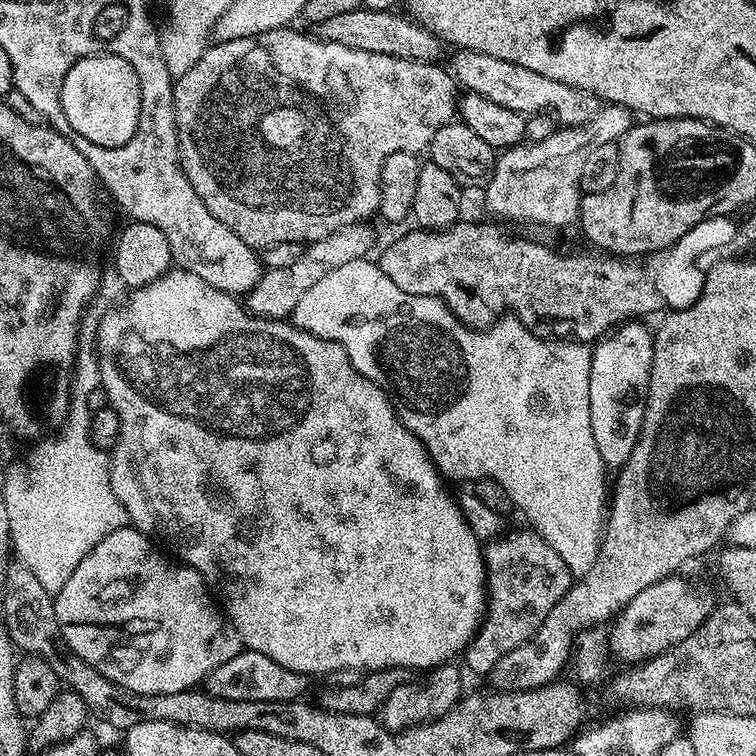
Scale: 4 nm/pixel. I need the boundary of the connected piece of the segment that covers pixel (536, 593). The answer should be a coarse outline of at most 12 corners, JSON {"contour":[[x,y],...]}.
{"contour":[[531,527],[484,549],[462,660],[487,677],[534,639],[574,574]]}

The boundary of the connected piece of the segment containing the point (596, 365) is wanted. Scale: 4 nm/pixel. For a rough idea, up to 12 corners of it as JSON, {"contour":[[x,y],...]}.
{"contour":[[623,323],[592,348],[590,426],[623,468],[640,437],[654,336]]}

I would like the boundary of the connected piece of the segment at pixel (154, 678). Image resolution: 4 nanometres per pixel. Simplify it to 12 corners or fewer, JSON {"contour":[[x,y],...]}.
{"contour":[[131,526],[54,596],[70,650],[147,696],[242,651],[202,574]]}

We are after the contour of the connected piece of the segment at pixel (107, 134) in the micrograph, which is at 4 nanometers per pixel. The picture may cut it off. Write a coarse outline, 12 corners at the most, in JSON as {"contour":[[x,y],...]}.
{"contour":[[124,58],[79,59],[63,78],[72,128],[125,145],[141,114],[141,83]]}

